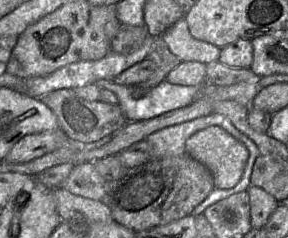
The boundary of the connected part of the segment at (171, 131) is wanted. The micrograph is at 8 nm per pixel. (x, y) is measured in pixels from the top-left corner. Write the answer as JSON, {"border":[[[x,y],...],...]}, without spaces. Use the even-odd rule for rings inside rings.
{"border":[[[214,113],[210,114],[208,116],[199,117],[199,118],[196,118],[196,119],[193,119],[190,121],[186,121],[186,122],[183,122],[180,124],[174,124],[174,125],[165,127],[165,128],[160,129],[152,134],[149,134],[144,139],[144,140],[149,142],[149,144],[151,145],[151,148],[152,148],[151,157],[149,160],[159,160],[159,159],[162,159],[164,157],[179,156],[179,155],[184,154],[185,153],[185,143],[186,143],[187,139],[189,137],[191,137],[193,134],[195,134],[196,132],[203,130],[205,128],[208,128],[208,127],[212,127],[212,126],[221,127],[222,129],[227,131],[229,134],[231,134],[239,142],[244,144],[249,152],[249,157],[247,160],[247,164],[246,164],[243,176],[242,176],[241,180],[238,182],[238,184],[235,187],[230,188],[230,189],[216,189],[216,188],[214,188],[214,190],[208,195],[208,197],[202,203],[200,203],[198,206],[196,206],[193,209],[191,215],[194,215],[195,217],[198,215],[201,215],[209,206],[217,203],[218,201],[220,201],[224,198],[227,198],[227,197],[229,197],[233,194],[239,193],[239,192],[248,191],[248,189],[251,187],[250,177],[251,177],[253,165],[255,163],[255,160],[259,156],[261,156],[257,146],[246,135],[244,135],[243,133],[238,131],[234,127],[234,125],[232,124],[232,122],[230,121],[229,118],[227,118],[224,115],[214,114]]]}

